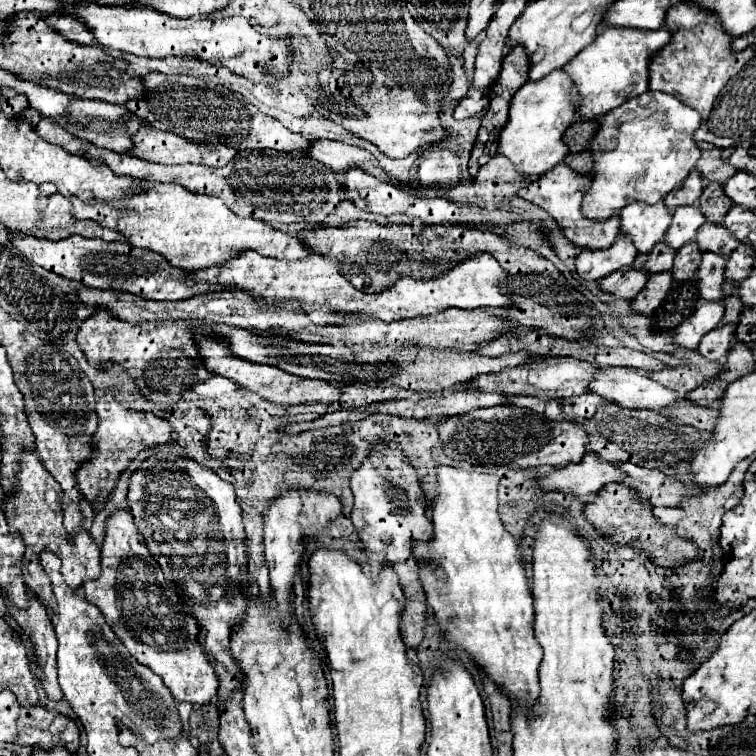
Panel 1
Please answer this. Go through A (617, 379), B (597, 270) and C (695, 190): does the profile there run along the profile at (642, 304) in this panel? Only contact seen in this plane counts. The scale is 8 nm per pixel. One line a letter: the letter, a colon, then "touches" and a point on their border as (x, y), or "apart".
A: apart
B: apart
C: apart

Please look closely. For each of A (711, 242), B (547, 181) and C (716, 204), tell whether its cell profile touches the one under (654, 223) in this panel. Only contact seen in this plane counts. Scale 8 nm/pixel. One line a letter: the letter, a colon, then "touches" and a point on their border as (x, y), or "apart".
A: apart
B: touches (619, 221)
C: apart

